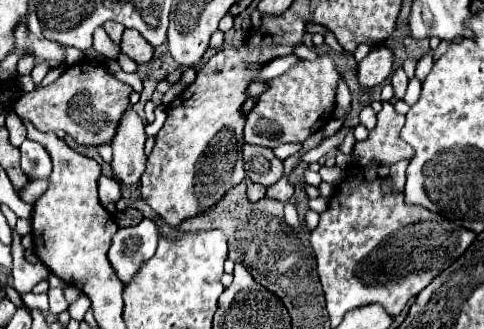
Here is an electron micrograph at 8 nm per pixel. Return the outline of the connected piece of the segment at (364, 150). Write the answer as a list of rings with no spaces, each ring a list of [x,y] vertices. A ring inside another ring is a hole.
[[[383,102],[383,110],[377,114],[377,128],[365,142],[357,142],[353,150],[353,162],[367,164],[395,164],[403,158],[413,158],[413,148],[401,140],[399,132],[405,124],[405,116],[397,114],[391,102]]]

